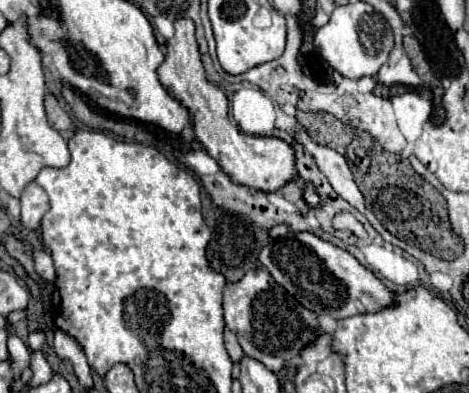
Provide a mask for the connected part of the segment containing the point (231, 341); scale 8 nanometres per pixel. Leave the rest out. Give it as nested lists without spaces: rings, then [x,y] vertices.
[[[226,329],[226,333],[224,333],[224,343],[226,343],[226,351],[228,351],[230,359],[232,359],[234,363],[240,363],[240,361],[242,361],[242,357],[244,357],[244,351],[242,351],[240,343],[236,341],[234,333],[230,333],[228,329]]]

